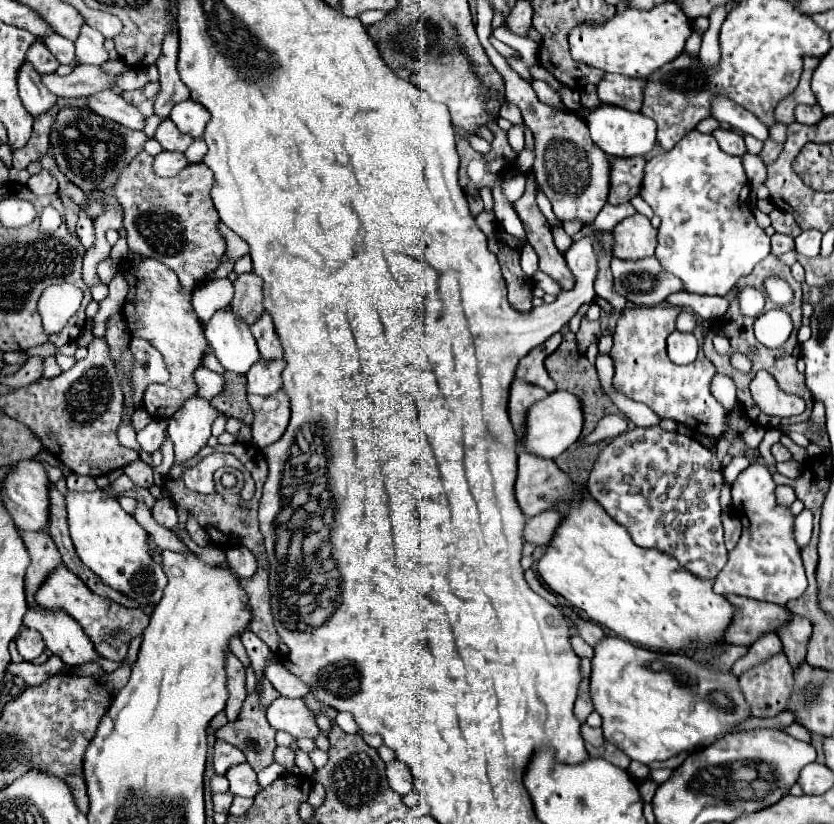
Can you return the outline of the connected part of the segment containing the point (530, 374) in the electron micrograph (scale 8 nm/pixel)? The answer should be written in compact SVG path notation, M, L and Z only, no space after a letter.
M553 334L545 344L533 348L525 358L521 358L521 362L517 366L517 378L527 380L531 384L537 384L537 386L545 388L547 392L555 392L555 382L545 372L543 362L553 350L557 350L559 344L561 344L561 334Z

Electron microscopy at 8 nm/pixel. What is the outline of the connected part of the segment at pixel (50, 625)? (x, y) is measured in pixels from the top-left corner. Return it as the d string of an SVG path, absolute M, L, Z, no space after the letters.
M29 608L27 614L25 614L25 618L23 618L23 626L31 628L31 630L37 630L37 632L43 636L47 648L49 648L53 654L61 656L61 660L63 660L65 664L69 664L69 666L79 666L79 664L85 664L85 662L89 662L89 660L97 660L97 662L103 666L105 672L115 672L117 668L123 666L123 662L113 662L113 660L101 658L101 656L95 652L95 646L93 646L93 642L89 640L89 636L85 636L85 632L81 632L81 626L79 626L67 612L49 610L49 608L43 608L43 610Z

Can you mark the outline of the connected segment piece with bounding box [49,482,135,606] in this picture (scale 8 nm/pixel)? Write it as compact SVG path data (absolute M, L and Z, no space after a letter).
M49 482L49 502L51 502L49 504L49 534L51 534L53 542L57 544L65 566L71 572L75 572L91 588L91 592L95 592L103 598L111 598L113 602L119 602L123 606L135 606L135 602L129 600L125 594L107 588L107 584L101 584L101 580L97 580L97 576L93 576L93 572L89 572L89 568L85 568L85 564L81 564L81 560L77 560L77 552L73 548L69 528L67 528L65 500L53 482Z

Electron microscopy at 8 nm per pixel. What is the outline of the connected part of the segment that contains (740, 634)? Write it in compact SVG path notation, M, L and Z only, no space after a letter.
M725 596L735 606L735 616L729 628L723 632L721 640L731 644L751 646L761 632L777 630L789 616L785 606L765 604L761 600L749 600L743 596Z

